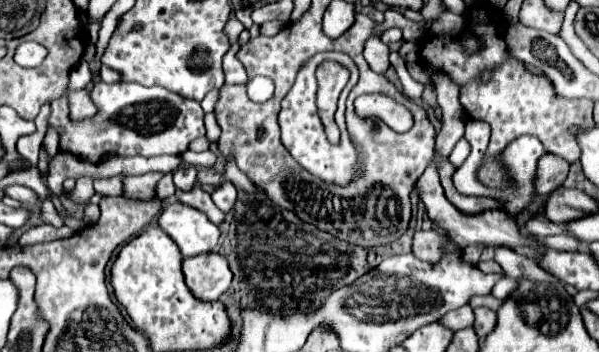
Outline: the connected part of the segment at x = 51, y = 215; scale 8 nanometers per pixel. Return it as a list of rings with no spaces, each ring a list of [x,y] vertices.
[[[50,200],[42,202],[41,216],[46,224],[51,224],[56,228],[64,225],[63,219],[58,215],[57,210]]]

